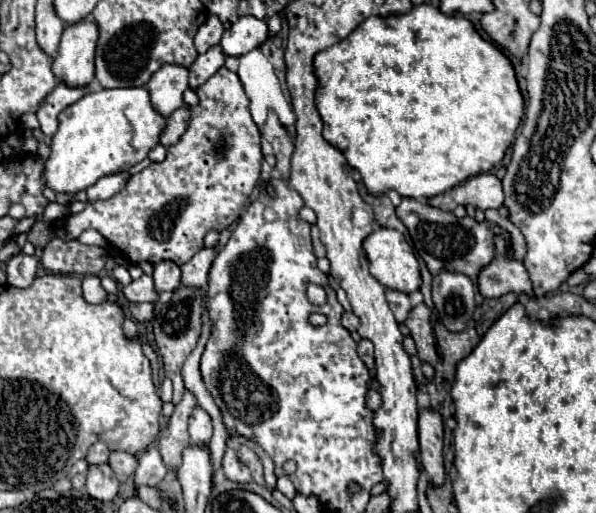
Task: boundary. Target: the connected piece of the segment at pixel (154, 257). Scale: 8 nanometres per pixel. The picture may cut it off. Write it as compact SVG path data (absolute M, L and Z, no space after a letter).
M226 67L218 69L202 87L196 89L200 103L192 107L192 119L188 131L180 137L176 145L168 147L166 159L162 163L150 163L144 171L132 175L124 189L120 189L114 197L104 201L88 203L84 211L76 215L68 215L62 227L46 221L36 221L28 233L28 241L36 249L44 249L52 237L72 241L86 229L96 229L108 243L118 247L122 255L130 263L148 261L152 265L170 259L178 265L184 265L202 249L204 235L210 229L226 229L236 217L246 209L250 195L260 179L260 133L250 115L250 101L242 89L242 83L236 73L228 71Z

